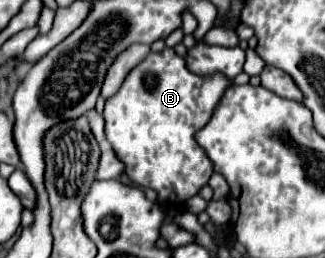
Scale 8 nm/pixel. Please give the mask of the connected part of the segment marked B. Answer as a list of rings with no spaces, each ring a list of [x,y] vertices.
[[[163,49],[161,53],[147,55],[147,59],[127,75],[121,89],[105,103],[103,111],[105,137],[111,143],[117,159],[125,165],[127,177],[137,185],[151,187],[153,191],[157,191],[159,203],[167,201],[171,205],[177,205],[195,197],[213,175],[213,163],[205,155],[205,151],[195,143],[195,133],[209,123],[215,107],[219,105],[229,85],[233,85],[233,81],[227,79],[223,73],[191,73],[185,67],[185,59],[179,57],[173,49]]]

